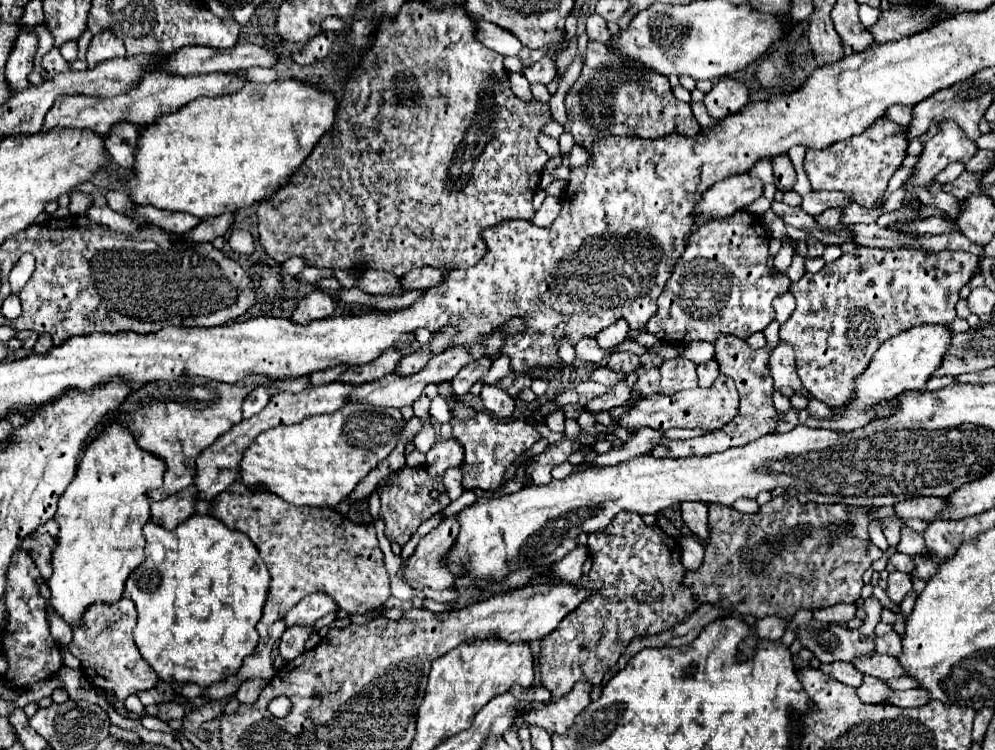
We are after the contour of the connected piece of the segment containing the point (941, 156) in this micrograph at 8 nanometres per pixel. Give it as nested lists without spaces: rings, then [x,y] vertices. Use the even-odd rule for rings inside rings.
[[[944,120],[938,124],[938,134],[932,136],[920,154],[914,178],[906,184],[906,192],[916,194],[914,188],[928,186],[938,172],[942,172],[950,162],[968,162],[976,154],[978,146],[972,142],[954,120]]]

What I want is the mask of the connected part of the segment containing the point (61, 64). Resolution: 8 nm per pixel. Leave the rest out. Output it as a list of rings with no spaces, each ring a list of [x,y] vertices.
[[[54,46],[48,54],[44,54],[44,58],[42,58],[42,76],[44,78],[52,78],[58,72],[66,72],[66,70],[70,70],[70,68],[68,68],[68,62],[62,58],[58,46]]]

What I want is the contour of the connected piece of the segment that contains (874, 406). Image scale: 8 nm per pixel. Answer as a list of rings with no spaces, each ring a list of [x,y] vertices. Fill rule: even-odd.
[[[924,324],[924,326],[912,328],[912,332],[902,332],[902,334],[886,340],[886,344],[882,344],[878,348],[878,352],[872,356],[870,366],[856,378],[854,398],[846,404],[844,412],[834,412],[834,416],[828,418],[828,422],[806,422],[806,414],[792,408],[790,412],[786,412],[778,418],[778,426],[774,432],[790,432],[798,424],[806,424],[806,426],[814,426],[814,428],[832,428],[838,432],[852,432],[852,430],[866,426],[868,422],[872,422],[876,418],[892,416],[894,408],[890,406],[890,402],[894,398],[898,398],[904,392],[924,390],[928,378],[942,362],[942,352],[946,352],[946,344],[950,344],[950,336],[952,336],[952,332],[946,326]]]

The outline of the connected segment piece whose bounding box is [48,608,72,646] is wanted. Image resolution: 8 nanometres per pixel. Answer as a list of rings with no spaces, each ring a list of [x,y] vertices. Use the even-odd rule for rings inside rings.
[[[48,608],[48,624],[50,624],[50,630],[52,630],[52,638],[60,644],[60,646],[68,646],[70,640],[72,640],[72,630],[70,626],[58,618],[50,608]]]

